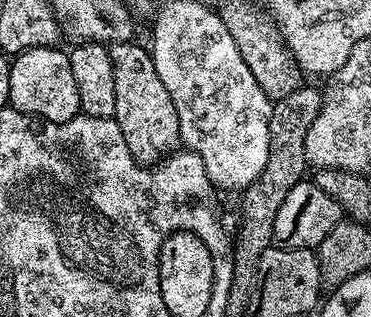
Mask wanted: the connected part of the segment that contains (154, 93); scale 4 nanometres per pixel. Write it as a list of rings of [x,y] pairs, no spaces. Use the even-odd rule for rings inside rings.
[[[138,42],[110,44],[112,70],[116,78],[116,110],[112,119],[120,126],[128,150],[139,162],[165,157],[179,147],[176,107],[156,74],[151,53]]]

